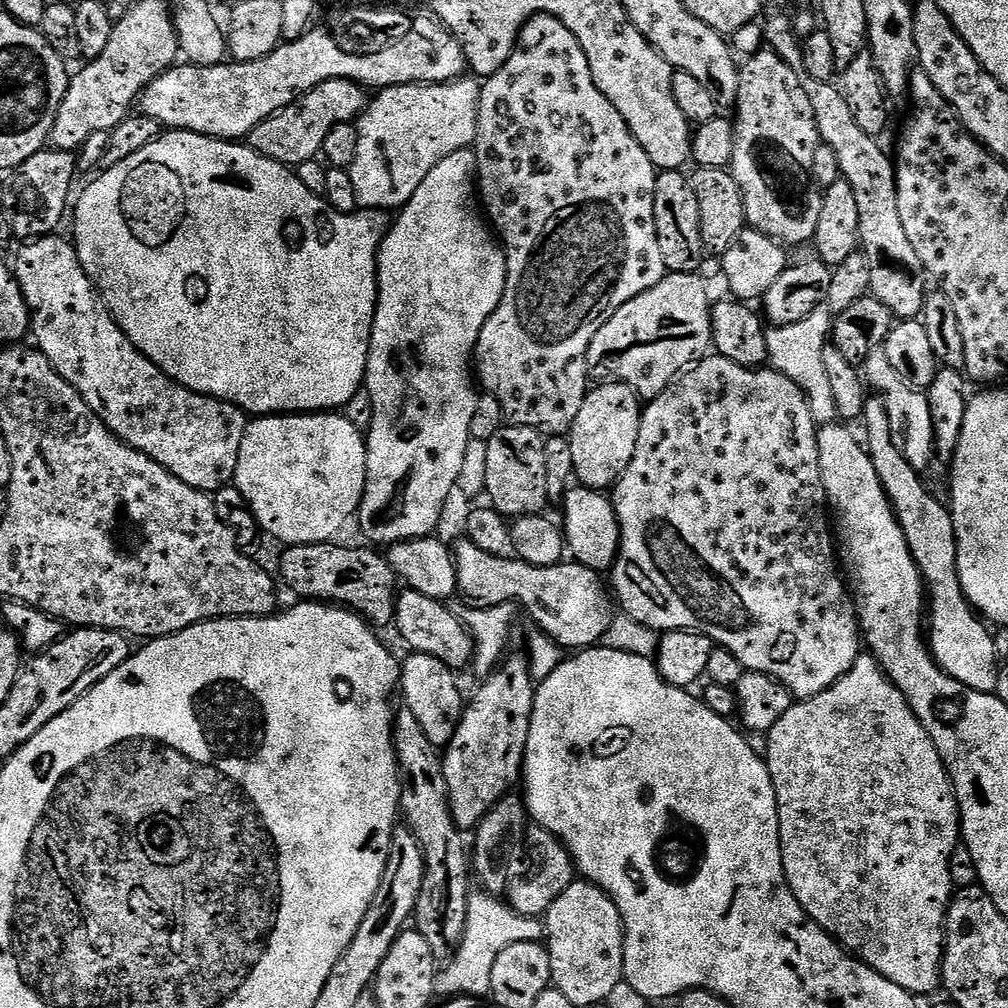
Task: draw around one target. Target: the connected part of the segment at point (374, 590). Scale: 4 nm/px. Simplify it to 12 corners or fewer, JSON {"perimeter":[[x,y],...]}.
{"perimeter":[[340,542],[293,544],[280,576],[297,597],[396,619],[387,555]]}

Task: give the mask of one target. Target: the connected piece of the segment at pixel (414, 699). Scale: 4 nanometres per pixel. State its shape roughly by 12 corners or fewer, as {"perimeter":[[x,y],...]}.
{"perimeter":[[421,652],[403,657],[398,692],[441,750],[466,707],[457,673]]}

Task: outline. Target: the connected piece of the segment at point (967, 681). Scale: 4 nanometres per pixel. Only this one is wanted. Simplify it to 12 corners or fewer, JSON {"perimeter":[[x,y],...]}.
{"perimeter":[[869,395],[868,457],[926,585],[929,651],[995,693],[995,635],[958,578],[949,505],[894,442]]}

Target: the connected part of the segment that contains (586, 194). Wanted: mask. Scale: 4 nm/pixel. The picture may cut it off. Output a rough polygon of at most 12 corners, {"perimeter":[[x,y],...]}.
{"perimeter":[[578,38],[483,81],[508,258],[474,372],[571,429],[594,334],[666,274],[658,170]]}

